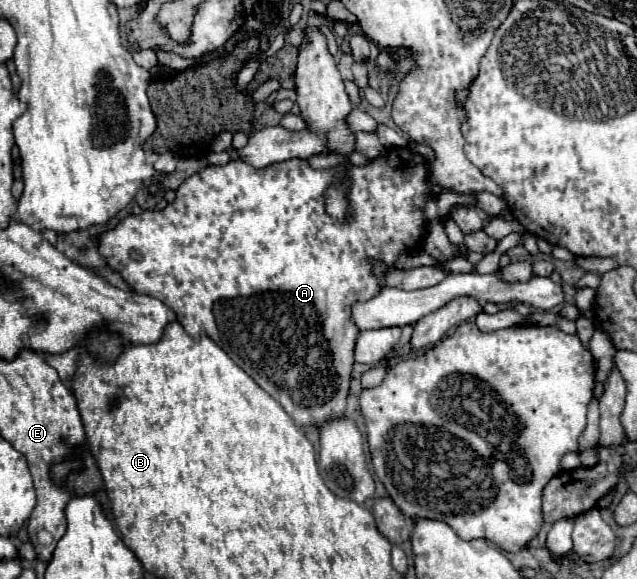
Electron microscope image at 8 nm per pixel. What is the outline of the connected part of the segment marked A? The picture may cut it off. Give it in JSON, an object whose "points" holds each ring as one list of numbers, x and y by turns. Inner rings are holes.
{"points":[[389,149,381,159,371,161,367,167,353,167,349,171,351,181,351,193,349,193,349,205,351,205,351,217,347,223,339,223,337,219,329,217,325,213,325,201,323,191,335,183,335,169,317,171,307,165,303,159,289,159,285,163,275,163,261,169,255,169,253,165,245,161,229,161,221,167,205,167,199,173,191,175,181,183,177,189,177,199,167,205,163,211,145,211,141,215,129,215,125,217,113,231,103,233,99,241,99,253,109,261,113,269,121,273,121,277,137,291,155,299,161,299,165,305,173,307,177,315,181,315,181,325,189,335,205,333,211,337,261,389,265,389,273,399,281,403,281,407,293,417,293,421,303,425,315,425,321,427,327,421,341,419,347,407,347,393,349,393,349,381,351,381,351,367,353,367,353,349,355,339,359,335,353,319,351,319,351,305,355,301,369,301,377,291,381,289,379,279,371,273,369,259,383,259,385,263,395,263,401,253,413,253,421,251,423,239,427,233,425,227,425,215,423,207,429,201,429,189,427,189,427,177,429,177,429,165,423,155,415,155,411,149],[131,251,139,251,141,259,131,259]]}

